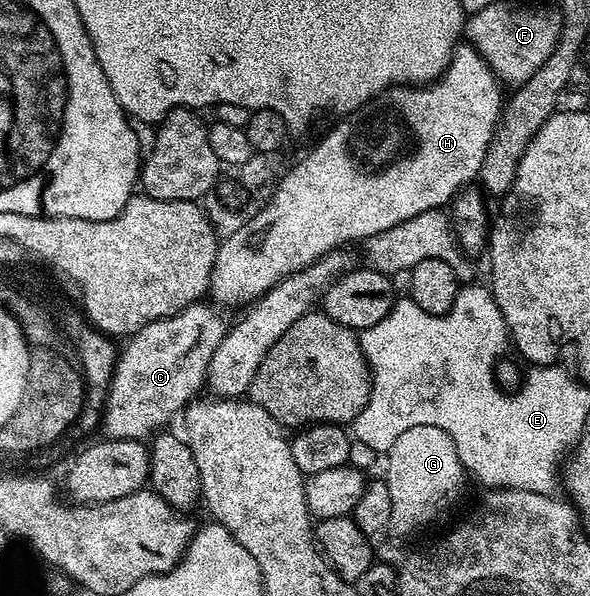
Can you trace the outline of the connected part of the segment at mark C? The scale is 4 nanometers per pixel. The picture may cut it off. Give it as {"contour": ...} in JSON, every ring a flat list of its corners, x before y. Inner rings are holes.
{"contour":[[199,300,194,305,184,308,167,318,150,322,129,339,125,347,121,347,118,356,118,366,114,370,114,378,110,381,110,391,106,394,106,404,102,407,100,430,107,439,137,438,146,440,155,432,161,431,165,422,181,415,191,402,199,397,200,391,206,386,206,373,216,348,224,340,228,322,222,319,223,311,217,305,205,306,205,301]]}

